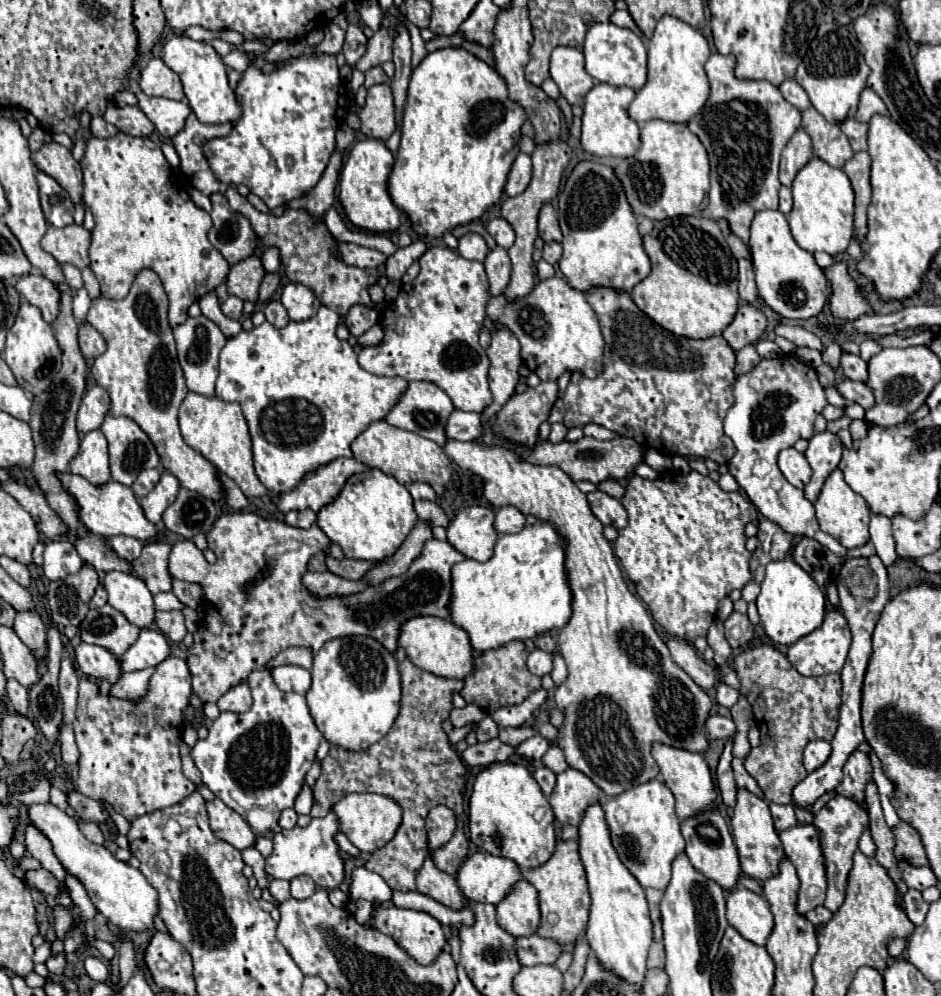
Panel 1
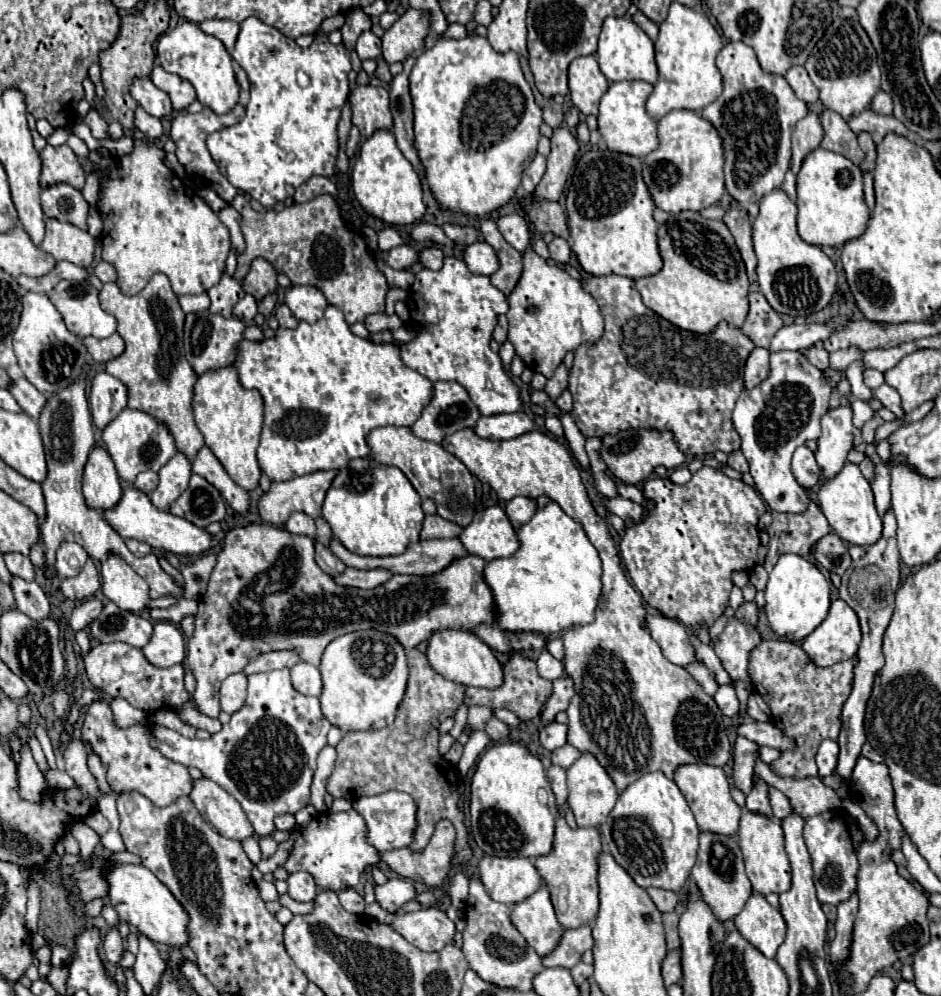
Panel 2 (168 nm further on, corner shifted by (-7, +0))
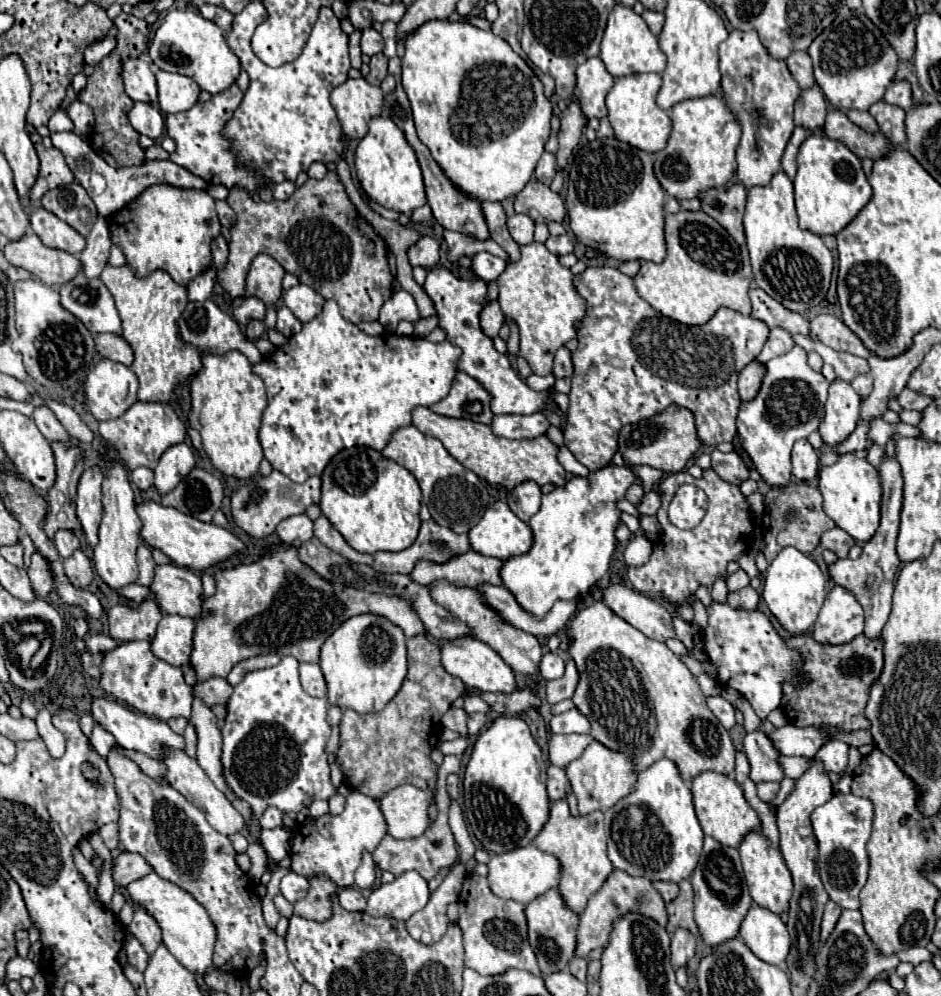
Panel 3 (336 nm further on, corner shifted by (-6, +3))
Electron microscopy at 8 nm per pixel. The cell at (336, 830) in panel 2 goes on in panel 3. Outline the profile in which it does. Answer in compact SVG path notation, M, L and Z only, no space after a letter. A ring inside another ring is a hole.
M351 791L347 807L341 815L323 815L319 819L311 819L301 829L297 829L297 835L293 835L291 843L291 869L305 877L325 873L339 887L351 887L353 873L361 865L363 851L375 851L375 847L385 835L387 823L383 819L383 813L379 811L379 801L359 791Z

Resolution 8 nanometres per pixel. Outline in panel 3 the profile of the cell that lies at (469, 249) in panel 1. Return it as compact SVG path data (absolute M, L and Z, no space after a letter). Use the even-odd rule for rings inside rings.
M481 251L481 253L473 255L473 273L479 279L483 279L485 283L495 281L505 271L505 267L507 267L507 263L503 259L499 259L499 257L491 255L491 253Z

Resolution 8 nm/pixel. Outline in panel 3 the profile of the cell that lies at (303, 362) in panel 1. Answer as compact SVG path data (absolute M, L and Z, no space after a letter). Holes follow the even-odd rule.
M325 301L323 311L313 321L305 323L301 333L293 335L287 345L277 347L273 355L253 365L253 371L267 387L267 409L259 429L265 459L273 469L281 471L295 483L303 483L313 475L321 475L325 465L341 449L365 445L381 451L391 435L409 425L411 411L417 405L433 405L447 395L459 371L461 349L449 341L431 343L423 337L403 335L367 335L351 321L343 319L335 301Z

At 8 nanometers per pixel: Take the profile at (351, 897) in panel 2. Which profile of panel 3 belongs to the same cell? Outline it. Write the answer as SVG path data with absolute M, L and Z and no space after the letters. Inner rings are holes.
M345 887L339 891L339 905L345 909L345 911L365 911L367 907L367 901L363 897L363 893L355 887Z

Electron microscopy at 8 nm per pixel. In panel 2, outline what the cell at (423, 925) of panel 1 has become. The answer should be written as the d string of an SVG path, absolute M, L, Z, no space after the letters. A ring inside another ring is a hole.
M380 904L366 906L366 916L392 926L398 934L402 934L410 944L424 952L438 952L446 944L452 942L454 936L454 922L446 916L444 910L426 908L408 914L388 914Z

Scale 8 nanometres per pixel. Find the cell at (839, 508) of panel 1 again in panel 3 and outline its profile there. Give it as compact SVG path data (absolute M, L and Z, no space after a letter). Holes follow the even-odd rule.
M855 453L841 455L833 465L819 471L819 489L823 493L825 513L847 531L855 541L869 541L879 527L879 503L881 503L881 479L879 471L863 457Z

